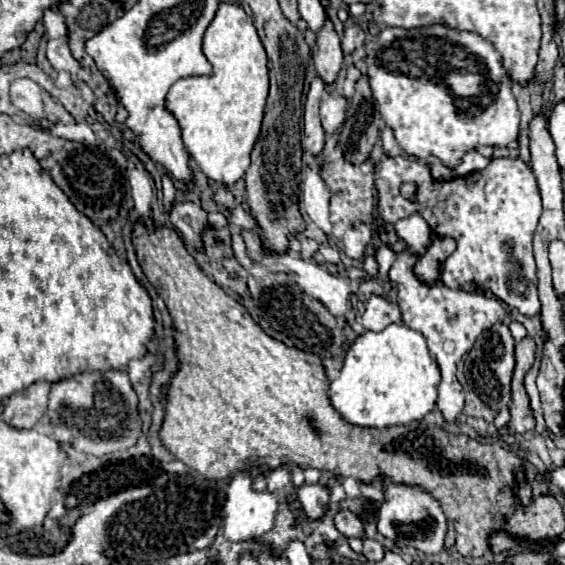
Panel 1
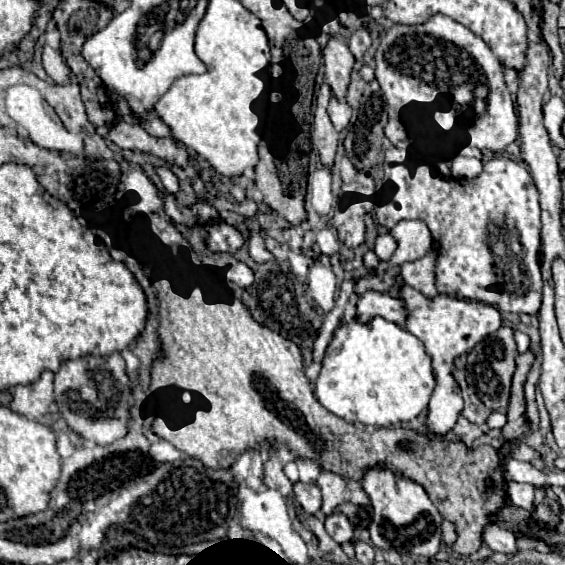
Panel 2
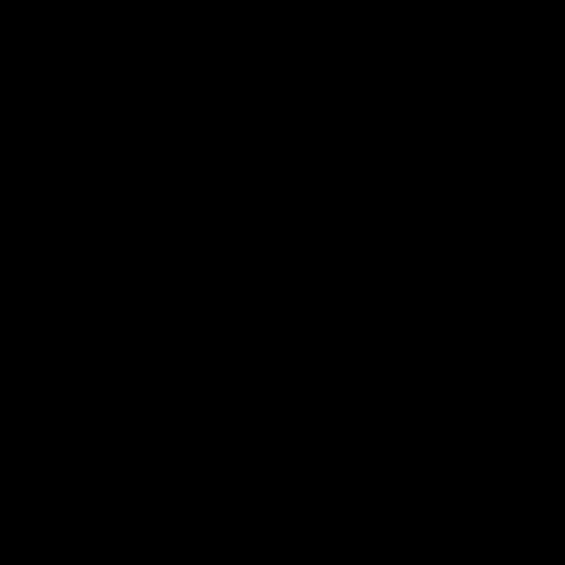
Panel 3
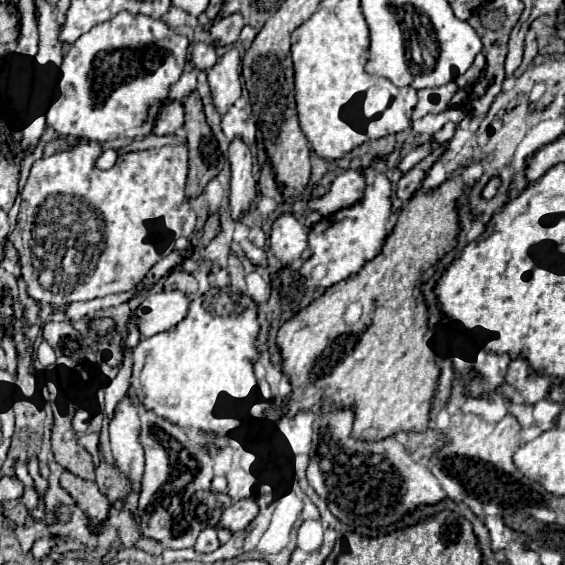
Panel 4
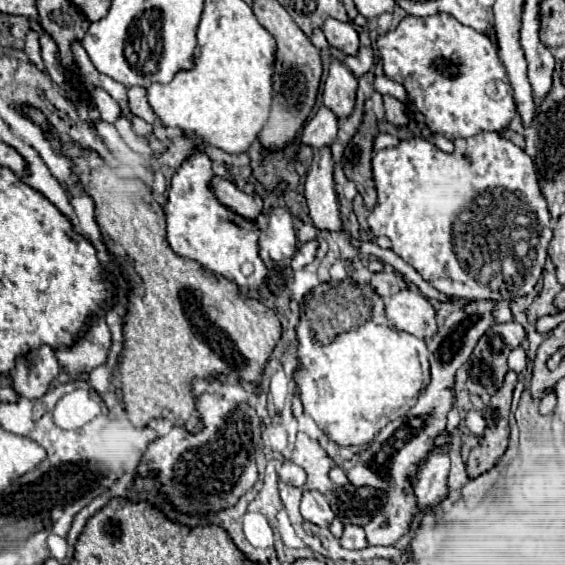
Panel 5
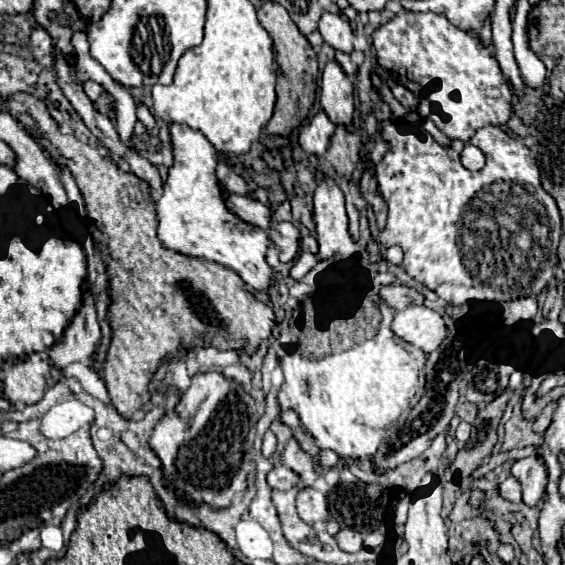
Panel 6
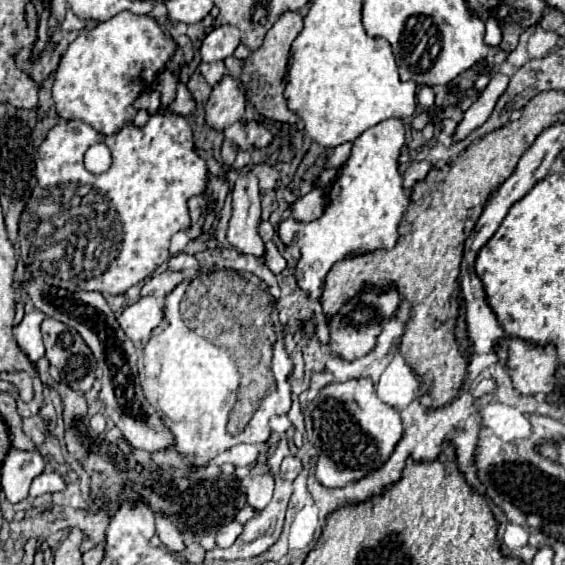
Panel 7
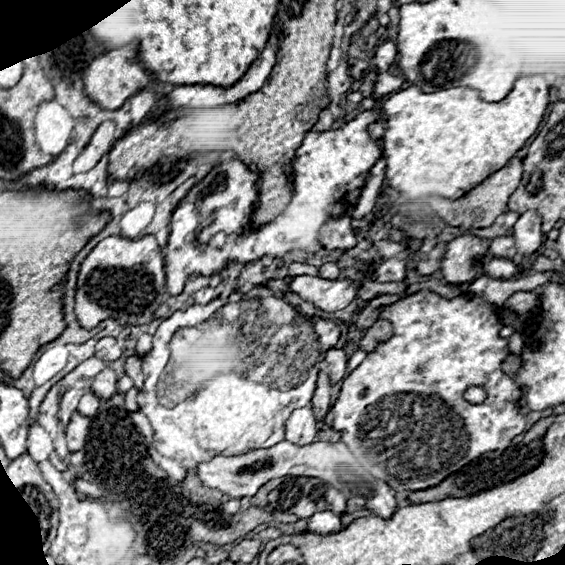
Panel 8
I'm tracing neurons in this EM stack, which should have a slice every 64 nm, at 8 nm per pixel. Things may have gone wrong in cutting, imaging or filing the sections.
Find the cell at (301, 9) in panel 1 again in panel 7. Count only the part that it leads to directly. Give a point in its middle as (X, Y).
(219, 44)

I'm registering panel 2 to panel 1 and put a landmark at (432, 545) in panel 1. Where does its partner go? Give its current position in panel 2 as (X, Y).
(429, 550)

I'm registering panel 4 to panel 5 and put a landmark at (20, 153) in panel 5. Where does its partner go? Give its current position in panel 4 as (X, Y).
(544, 153)

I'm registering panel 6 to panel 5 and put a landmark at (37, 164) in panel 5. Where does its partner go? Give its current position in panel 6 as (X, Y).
(36, 160)

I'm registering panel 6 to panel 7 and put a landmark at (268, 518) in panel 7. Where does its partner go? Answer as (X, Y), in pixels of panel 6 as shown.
(296, 526)

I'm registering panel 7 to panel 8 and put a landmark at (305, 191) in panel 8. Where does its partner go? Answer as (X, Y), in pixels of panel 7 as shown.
(351, 223)

